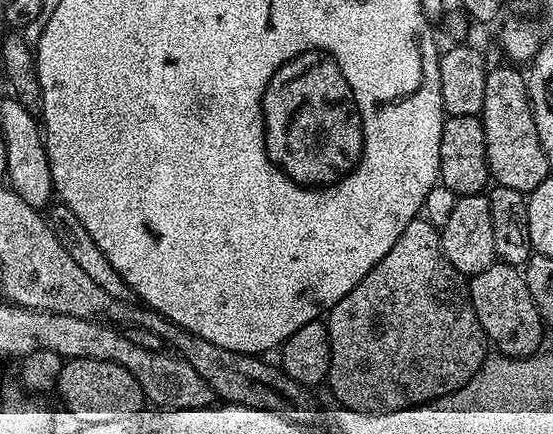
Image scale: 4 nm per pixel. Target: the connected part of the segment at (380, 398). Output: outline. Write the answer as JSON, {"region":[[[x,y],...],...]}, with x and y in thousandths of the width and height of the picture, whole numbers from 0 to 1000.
{"region":[[[761,498],[745,505],[738,525],[731,525],[731,535],[723,535],[723,553],[716,553],[716,562],[709,562],[702,590],[694,590],[694,599],[687,608],[680,608],[669,620],[665,636],[658,636],[658,645],[651,645],[651,654],[644,654],[644,664],[637,664],[637,673],[629,673],[629,682],[615,689],[611,703],[588,726],[586,740],[597,776],[593,892],[597,889],[599,903],[604,906],[604,917],[611,924],[609,933],[629,945],[693,954],[711,945],[729,945],[740,935],[769,935],[774,926],[808,917],[812,908],[821,908],[832,894],[839,894],[839,885],[846,885],[846,876],[854,876],[854,866],[861,866],[861,857],[879,836],[882,823],[879,767],[875,756],[868,756],[861,710],[850,689],[844,643],[825,618],[817,618],[810,608],[799,578],[799,541],[794,523],[783,521]]]}

